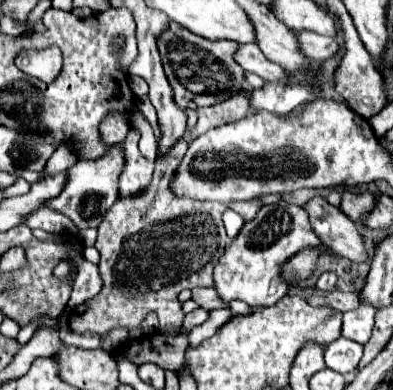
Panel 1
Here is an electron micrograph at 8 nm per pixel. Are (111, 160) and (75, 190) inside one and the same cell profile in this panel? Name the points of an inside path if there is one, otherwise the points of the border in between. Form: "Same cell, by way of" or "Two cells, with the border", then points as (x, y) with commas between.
Same cell, by way of (96, 180)

